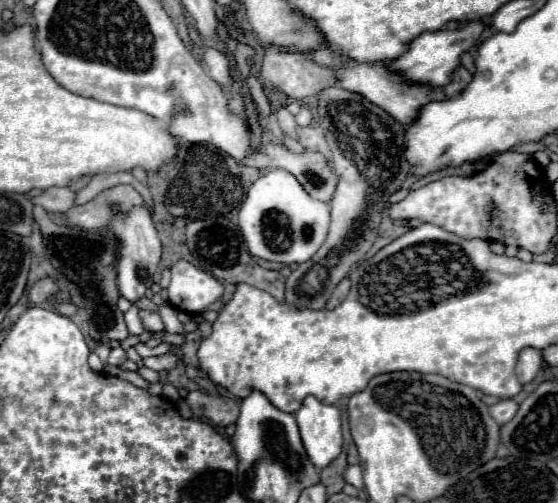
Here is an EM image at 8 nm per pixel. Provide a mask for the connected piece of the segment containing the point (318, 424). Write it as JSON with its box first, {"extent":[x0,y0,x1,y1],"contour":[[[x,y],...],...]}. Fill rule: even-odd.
{"extent":[294,396,342,470],"contour":[[[306,396],[300,410],[294,414],[304,448],[312,464],[322,470],[342,450],[340,410],[336,404],[324,404],[314,396]]]}

